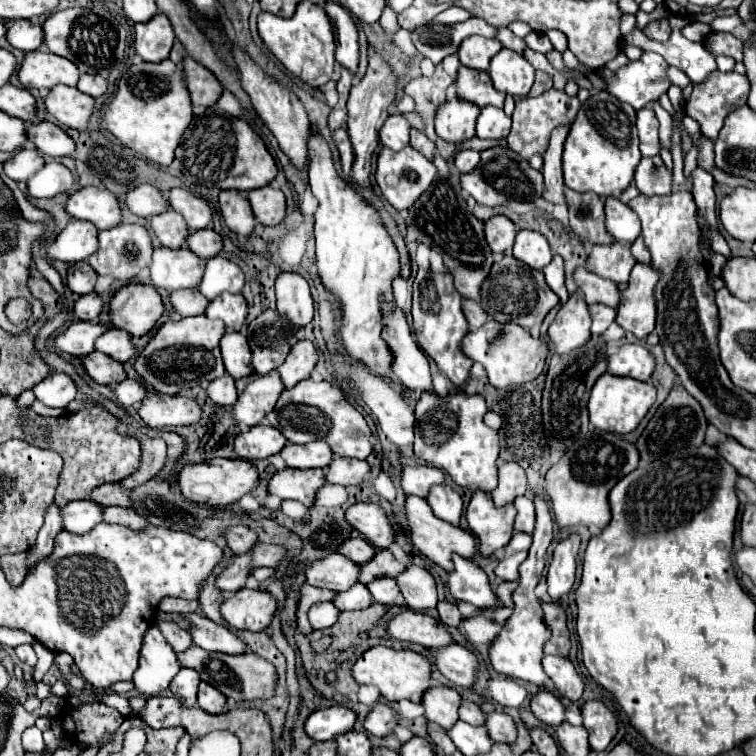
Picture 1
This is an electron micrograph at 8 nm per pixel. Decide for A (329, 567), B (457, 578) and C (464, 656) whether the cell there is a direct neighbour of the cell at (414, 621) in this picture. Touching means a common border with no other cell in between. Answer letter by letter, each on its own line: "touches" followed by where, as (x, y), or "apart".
A: apart
B: apart
C: touches (442, 645)

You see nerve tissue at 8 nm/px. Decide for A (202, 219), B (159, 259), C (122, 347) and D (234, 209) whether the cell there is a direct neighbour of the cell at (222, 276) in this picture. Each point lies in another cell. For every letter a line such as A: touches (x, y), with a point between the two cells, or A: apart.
A: apart
B: touches (203, 273)
C: apart
D: apart

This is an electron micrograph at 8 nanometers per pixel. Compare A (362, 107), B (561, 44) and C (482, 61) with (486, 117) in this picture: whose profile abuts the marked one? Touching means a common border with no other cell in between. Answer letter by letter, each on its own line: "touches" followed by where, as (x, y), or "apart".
A: apart
B: apart
C: apart

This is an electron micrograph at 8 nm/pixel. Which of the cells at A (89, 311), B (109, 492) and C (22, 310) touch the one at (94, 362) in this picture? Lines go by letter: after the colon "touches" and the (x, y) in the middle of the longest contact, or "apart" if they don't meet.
A: apart
B: apart
C: apart

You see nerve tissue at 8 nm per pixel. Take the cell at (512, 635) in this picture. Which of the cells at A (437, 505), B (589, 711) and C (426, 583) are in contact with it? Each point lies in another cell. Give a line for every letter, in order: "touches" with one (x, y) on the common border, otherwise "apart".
A: apart
B: apart
C: apart

